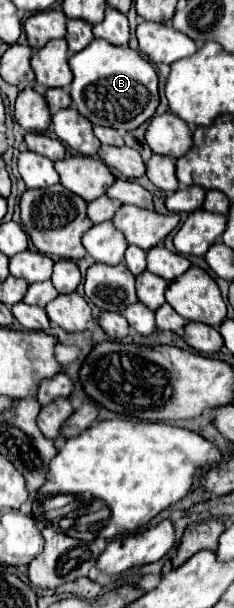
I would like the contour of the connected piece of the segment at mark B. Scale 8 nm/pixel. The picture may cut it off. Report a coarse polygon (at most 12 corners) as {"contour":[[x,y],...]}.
{"contour":[[95,39],[69,57],[71,99],[121,133],[159,107],[153,65]]}

